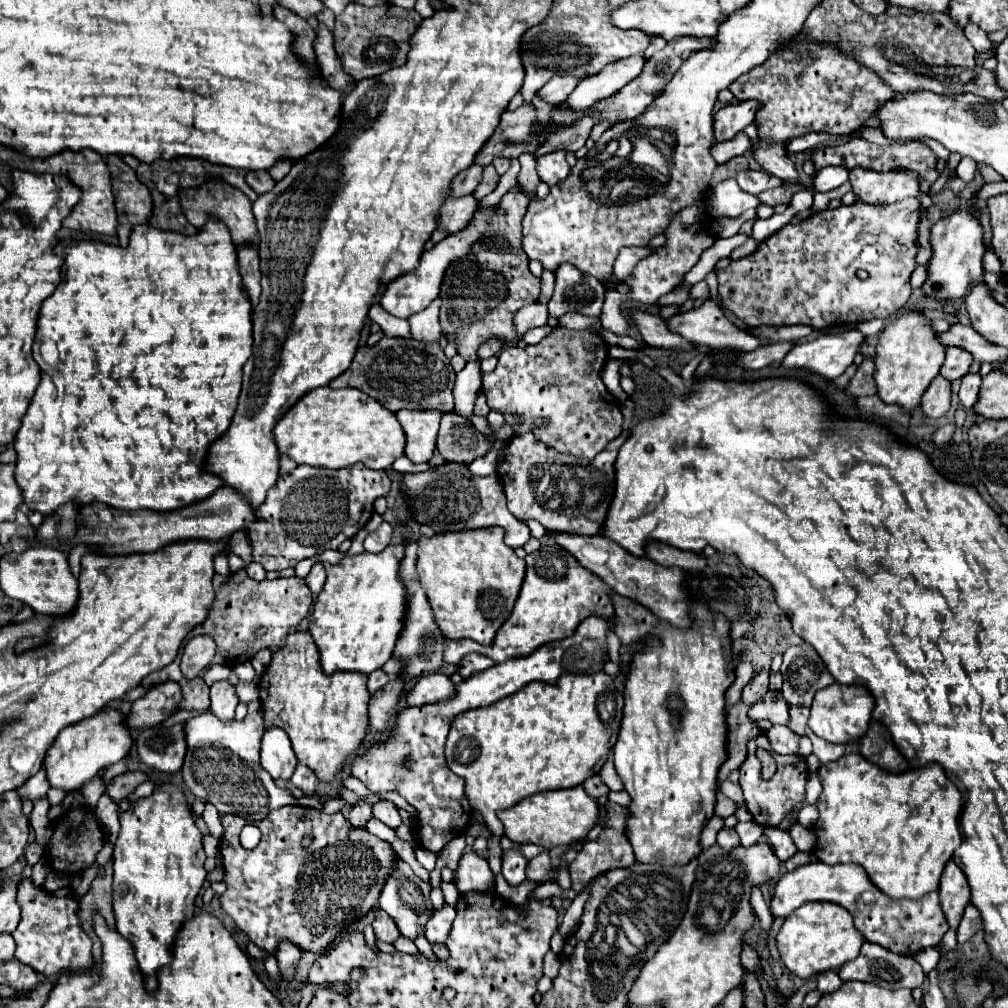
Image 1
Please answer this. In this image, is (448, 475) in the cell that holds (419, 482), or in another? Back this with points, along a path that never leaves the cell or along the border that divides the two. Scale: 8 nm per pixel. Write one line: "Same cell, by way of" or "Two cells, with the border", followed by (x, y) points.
Same cell, by way of (433, 478)

